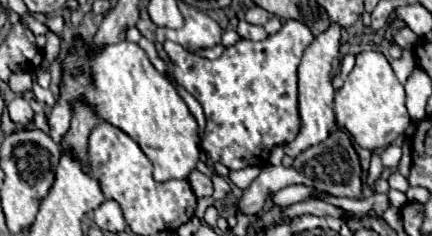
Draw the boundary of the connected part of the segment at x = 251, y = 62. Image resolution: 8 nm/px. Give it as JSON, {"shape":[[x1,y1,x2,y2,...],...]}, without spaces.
{"shape":[[290,19,278,33,264,41,240,39,236,45,226,47,214,61,202,59,178,43,164,43,176,83,204,109,206,131,202,147,214,163,220,161,230,171,248,165,262,167,274,145,286,145,298,135,300,115,296,69,312,39,314,35,304,23]]}

